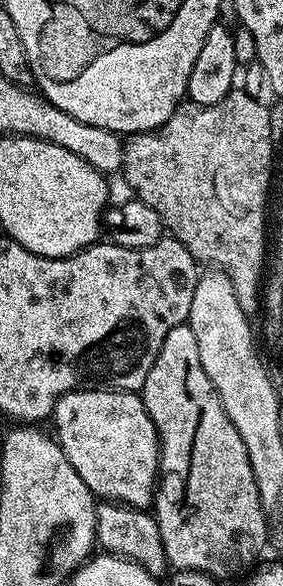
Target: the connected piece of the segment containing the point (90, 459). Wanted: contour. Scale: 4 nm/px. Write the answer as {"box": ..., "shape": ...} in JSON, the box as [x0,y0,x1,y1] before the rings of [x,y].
{"box":[54,388,159,510],"shape":[[[84,388],[78,392],[67,392],[55,404],[54,420],[54,435],[65,458],[69,458],[69,466],[77,470],[81,482],[89,486],[96,498],[138,510],[152,507],[159,475],[159,431],[149,418],[139,392],[121,392],[105,388]]]}

